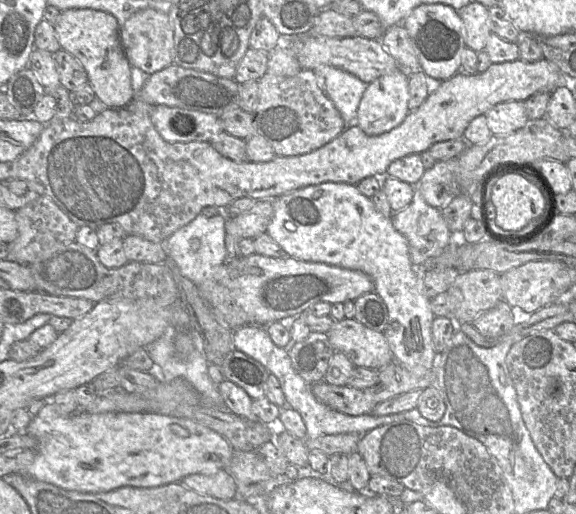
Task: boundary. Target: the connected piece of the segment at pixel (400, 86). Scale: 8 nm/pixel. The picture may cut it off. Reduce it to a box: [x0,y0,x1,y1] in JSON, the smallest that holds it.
[356,67,409,136]

